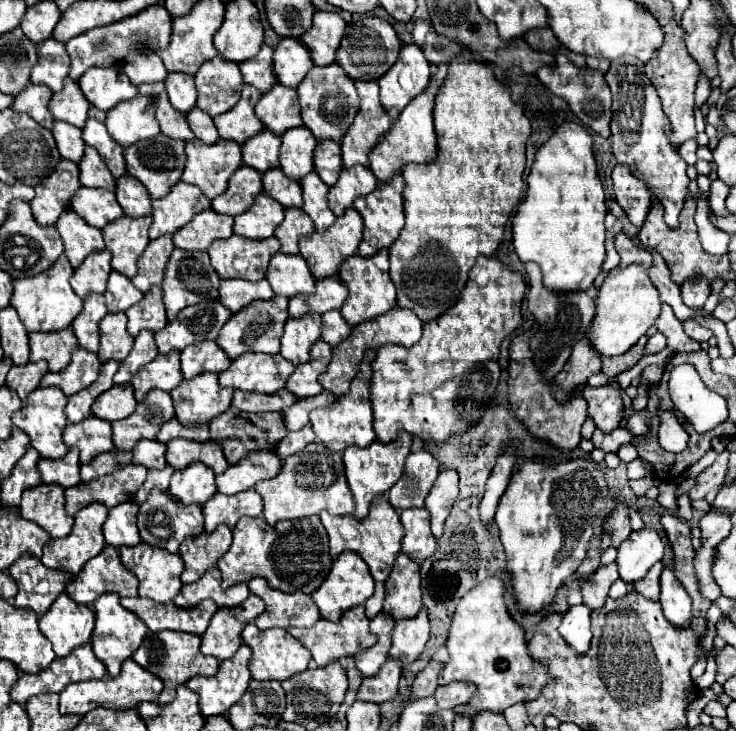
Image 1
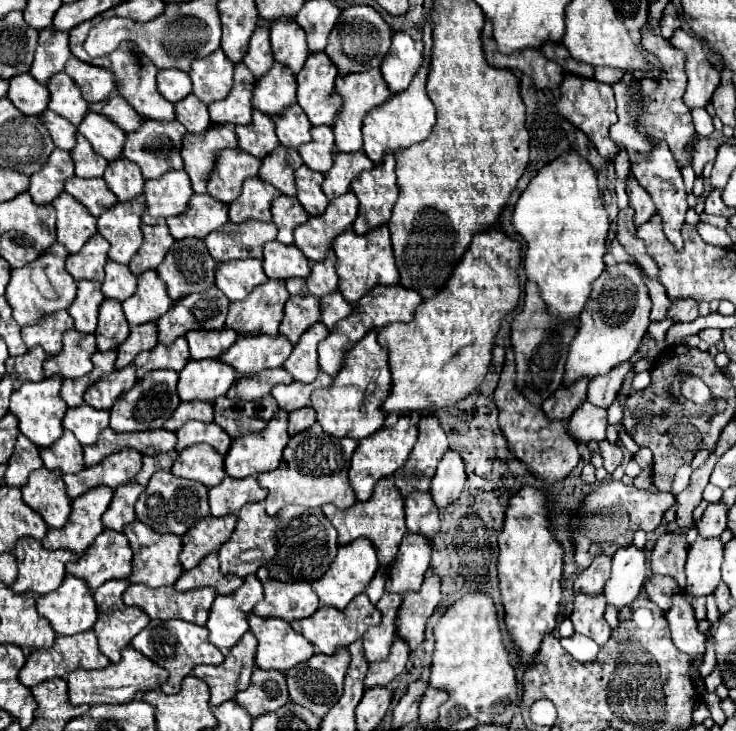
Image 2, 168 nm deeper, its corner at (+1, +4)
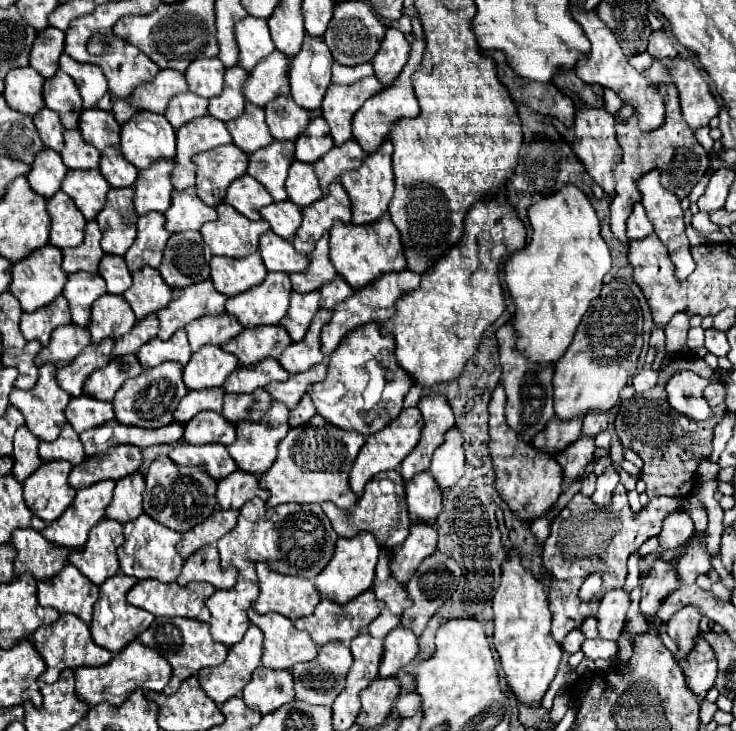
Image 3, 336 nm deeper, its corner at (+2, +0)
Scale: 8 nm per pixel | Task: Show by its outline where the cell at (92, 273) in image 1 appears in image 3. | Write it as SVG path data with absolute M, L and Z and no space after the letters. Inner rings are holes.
M96 220L86 224L86 236L84 242L76 248L66 248L64 252L64 262L62 268L66 274L74 274L74 272L98 272L98 264L104 256L102 248L100 248L100 230Z

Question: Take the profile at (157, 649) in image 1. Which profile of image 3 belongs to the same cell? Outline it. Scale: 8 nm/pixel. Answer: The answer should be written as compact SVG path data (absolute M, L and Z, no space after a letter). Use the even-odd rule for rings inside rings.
M154 618L154 622L138 636L138 640L148 648L152 648L154 652L162 654L162 658L166 658L172 666L172 678L168 686L162 690L164 694L174 694L186 678L196 676L200 668L222 664L228 654L226 646L212 640L206 622L198 622L190 618Z

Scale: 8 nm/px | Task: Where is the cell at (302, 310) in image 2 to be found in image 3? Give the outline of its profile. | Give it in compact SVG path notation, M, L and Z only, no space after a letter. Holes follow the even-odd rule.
M292 292L290 308L288 314L282 318L282 326L286 328L286 332L294 342L304 338L318 308L320 308L320 292L310 292L310 294Z

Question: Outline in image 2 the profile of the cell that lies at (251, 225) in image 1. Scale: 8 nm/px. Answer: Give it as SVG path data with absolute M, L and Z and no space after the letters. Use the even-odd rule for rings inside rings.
M247 178L241 190L241 196L229 204L229 220L271 220L271 200L279 196L279 190L261 178Z

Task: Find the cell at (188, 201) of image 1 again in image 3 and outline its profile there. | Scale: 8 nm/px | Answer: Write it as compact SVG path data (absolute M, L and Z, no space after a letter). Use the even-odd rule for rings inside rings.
M160 160L148 170L138 172L138 180L134 184L134 206L140 216L148 212L166 212L172 204L172 170L174 162Z

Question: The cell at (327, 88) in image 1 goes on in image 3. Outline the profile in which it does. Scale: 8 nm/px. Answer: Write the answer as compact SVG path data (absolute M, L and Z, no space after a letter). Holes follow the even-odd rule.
M304 38L302 52L290 60L290 86L296 104L308 112L322 106L322 98L332 78L332 52L326 48L322 38Z

